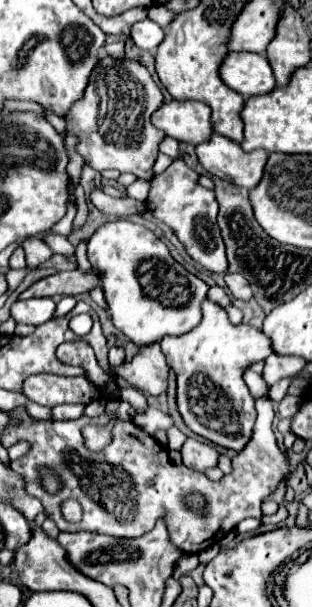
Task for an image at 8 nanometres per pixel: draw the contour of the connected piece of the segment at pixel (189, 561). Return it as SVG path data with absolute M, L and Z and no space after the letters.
M184 553L184 555L180 557L176 569L174 569L174 579L180 579L184 573L192 571L194 567L198 567L198 557L196 557L196 555L186 555L186 553Z

